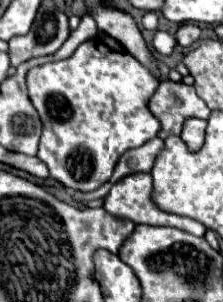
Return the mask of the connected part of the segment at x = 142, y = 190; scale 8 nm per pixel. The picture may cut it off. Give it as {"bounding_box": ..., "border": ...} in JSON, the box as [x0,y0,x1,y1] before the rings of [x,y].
{"bounding_box":[103,174,205,236],"border":[[[129,174],[123,180],[119,180],[109,194],[105,196],[105,204],[103,208],[119,218],[127,218],[135,224],[151,224],[151,226],[171,226],[171,228],[179,228],[185,230],[193,236],[203,236],[205,234],[205,226],[187,218],[187,216],[175,216],[173,212],[163,212],[155,202],[153,202],[153,180],[149,174]]]}

